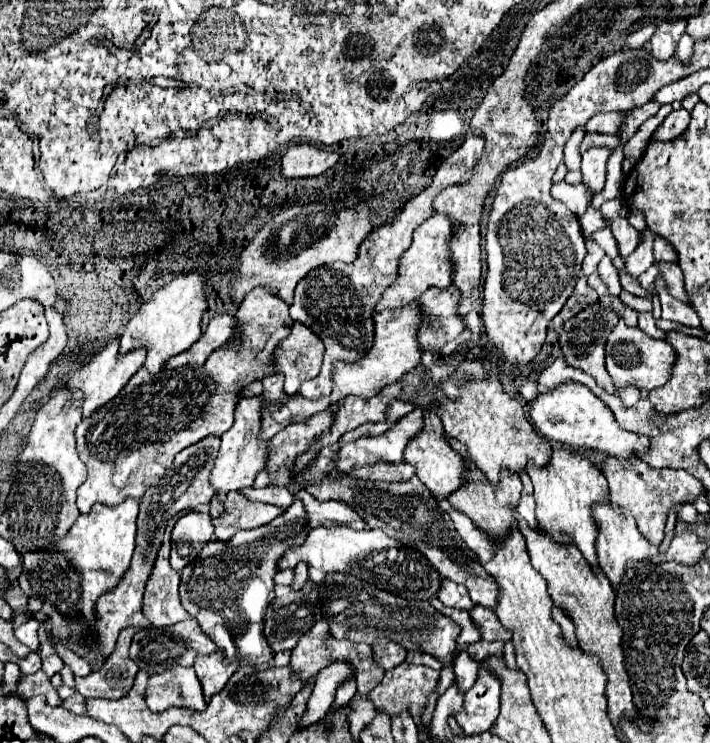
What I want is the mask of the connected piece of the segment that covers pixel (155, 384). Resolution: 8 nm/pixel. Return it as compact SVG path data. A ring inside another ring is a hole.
M262 287L252 289L244 297L236 319L242 327L242 341L232 341L232 345L218 349L202 367L164 369L164 373L156 375L140 369L120 397L114 397L88 421L80 421L76 443L80 459L88 469L86 481L78 487L78 509L82 513L88 513L88 507L94 503L114 507L128 497L140 499L164 477L182 449L208 435L222 435L232 427L240 391L272 373L268 371L272 349L288 337L294 325L288 315L288 303L272 289Z

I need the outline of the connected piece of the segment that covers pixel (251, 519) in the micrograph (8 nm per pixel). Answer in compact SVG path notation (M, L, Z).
M231 491L225 497L223 512L214 519L216 539L228 539L238 529L262 527L278 517L282 509L268 503L250 502L239 491Z

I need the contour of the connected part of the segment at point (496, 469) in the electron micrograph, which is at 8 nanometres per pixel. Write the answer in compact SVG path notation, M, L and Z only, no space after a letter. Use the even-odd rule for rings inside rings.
M486 359L484 367L492 373L492 377L484 383L472 383L456 401L438 401L438 417L444 423L444 431L466 445L470 459L476 461L476 467L488 477L492 485L500 483L500 471L508 469L512 473L520 473L526 469L528 461L534 461L536 467L546 467L550 463L552 445L546 437L538 435L532 423L526 419L522 405L512 399L496 377L492 363Z

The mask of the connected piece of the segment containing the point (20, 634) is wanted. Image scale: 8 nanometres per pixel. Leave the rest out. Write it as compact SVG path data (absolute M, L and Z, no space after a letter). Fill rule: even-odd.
M31 619L18 627L14 627L14 633L21 643L27 645L31 651L36 652L39 647L38 629L39 622Z

